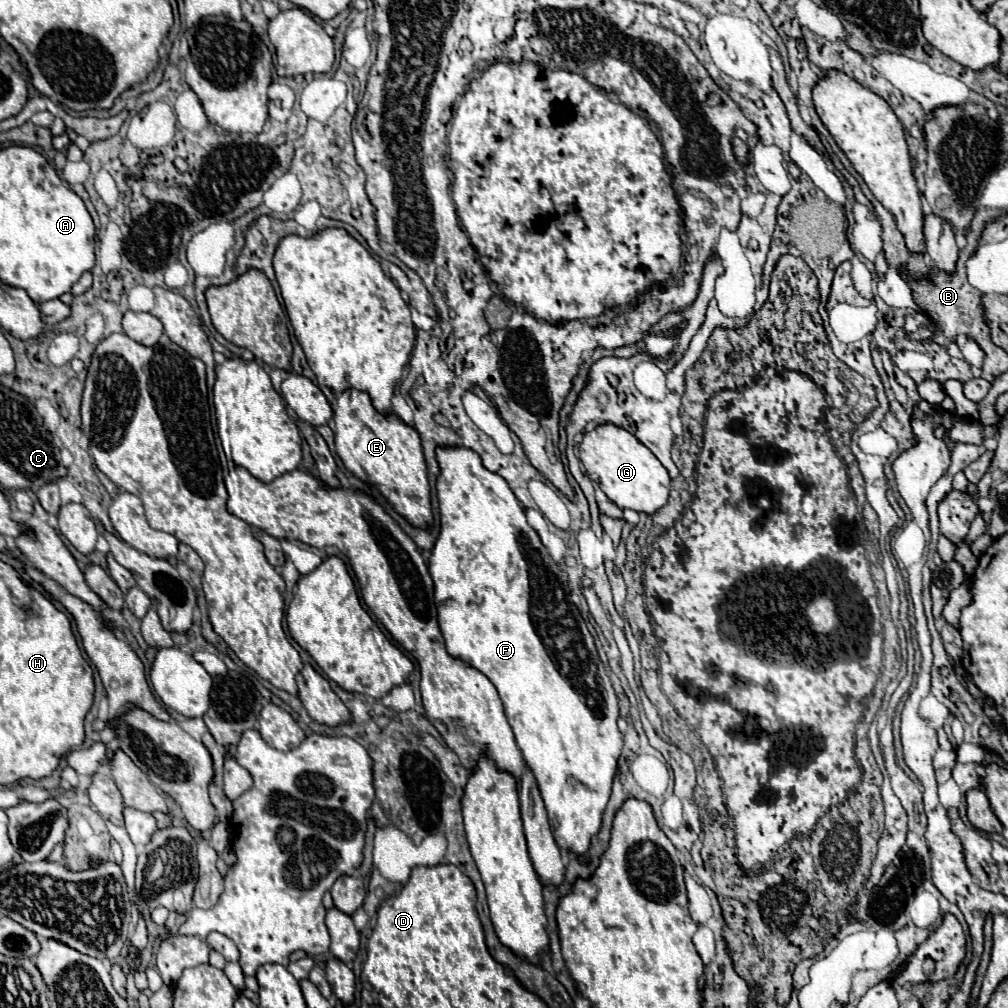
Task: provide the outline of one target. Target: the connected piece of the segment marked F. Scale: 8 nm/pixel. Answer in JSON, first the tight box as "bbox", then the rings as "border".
{"bbox":[428,448,622,852],"border":[[[436,448],[436,460],[440,466],[440,474],[436,478],[436,490],[438,490],[438,504],[440,504],[440,532],[438,538],[432,546],[430,558],[428,558],[428,570],[430,576],[434,580],[434,604],[436,604],[436,612],[438,612],[438,624],[442,630],[442,636],[446,640],[446,648],[452,656],[462,658],[464,662],[468,662],[470,666],[478,668],[484,676],[488,676],[488,680],[496,686],[508,722],[514,730],[516,736],[516,744],[522,750],[522,756],[526,760],[526,764],[530,766],[530,770],[534,772],[546,810],[548,810],[548,818],[550,818],[550,826],[552,832],[556,836],[556,842],[560,848],[566,850],[574,850],[574,852],[586,852],[590,846],[590,838],[592,834],[598,832],[600,822],[602,822],[602,812],[608,804],[608,796],[610,796],[610,788],[612,788],[612,778],[616,774],[616,764],[618,764],[618,756],[622,750],[622,734],[616,726],[618,720],[618,698],[616,692],[606,676],[604,664],[598,658],[592,634],[586,628],[584,618],[580,616],[578,608],[570,602],[570,586],[568,586],[568,576],[562,570],[560,564],[556,564],[550,554],[548,548],[542,544],[538,532],[528,524],[526,514],[522,504],[518,502],[516,494],[510,490],[508,482],[502,476],[496,476],[494,472],[488,472],[488,468],[484,468],[480,456],[476,456],[476,452],[472,452],[470,448]]]}

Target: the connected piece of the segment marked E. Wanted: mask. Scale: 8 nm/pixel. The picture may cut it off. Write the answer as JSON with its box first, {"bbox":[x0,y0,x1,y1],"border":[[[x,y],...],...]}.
{"bbox":[334,388,432,526],"border":[[[356,388],[340,392],[334,406],[336,422],[336,454],[344,466],[360,480],[374,484],[386,500],[414,526],[432,524],[430,486],[426,462],[416,428],[406,424],[396,414],[376,412],[370,396]]]}

